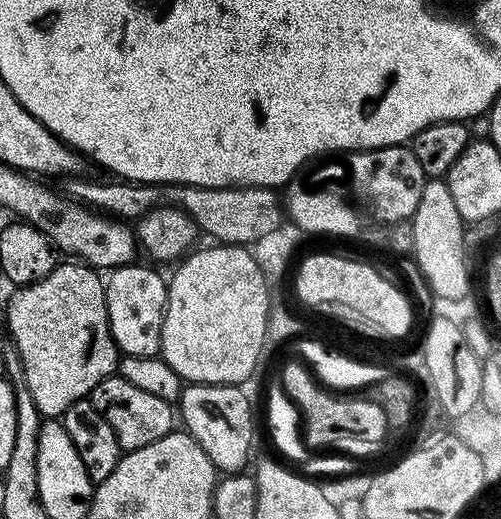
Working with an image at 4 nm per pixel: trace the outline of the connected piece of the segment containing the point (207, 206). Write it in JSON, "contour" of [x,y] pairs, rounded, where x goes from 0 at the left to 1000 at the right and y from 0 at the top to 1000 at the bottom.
{"contour":[[[142,347],[132,372],[152,389],[164,389],[186,405],[222,414],[240,424],[275,424],[289,418],[305,401],[315,397],[353,397],[387,424],[391,435],[407,453],[423,451],[427,464],[457,474],[499,476],[521,455],[535,453],[545,441],[569,428],[567,391],[559,380],[533,360],[517,358],[443,358],[441,362],[401,362],[399,358],[345,358],[339,355],[271,355],[244,347],[214,347],[222,351],[174,351],[182,347]]]}

